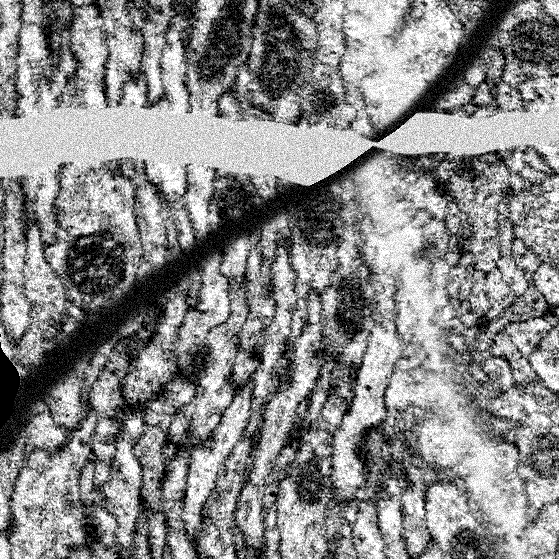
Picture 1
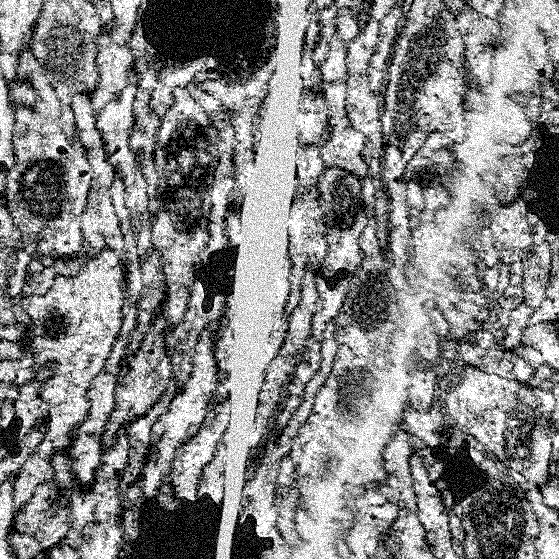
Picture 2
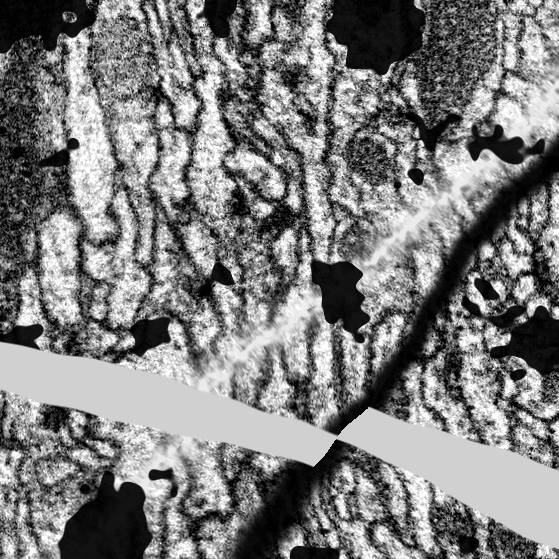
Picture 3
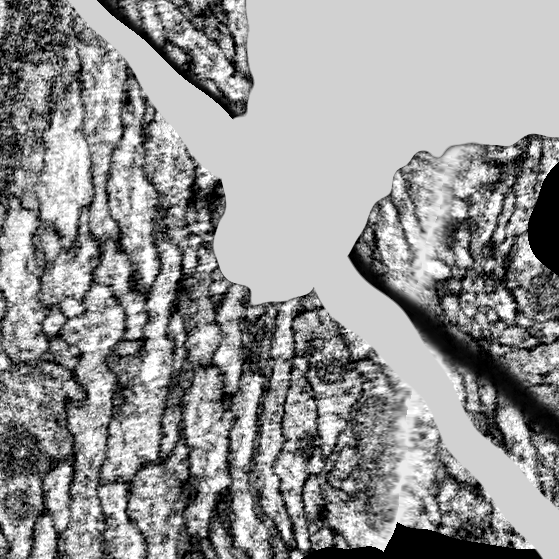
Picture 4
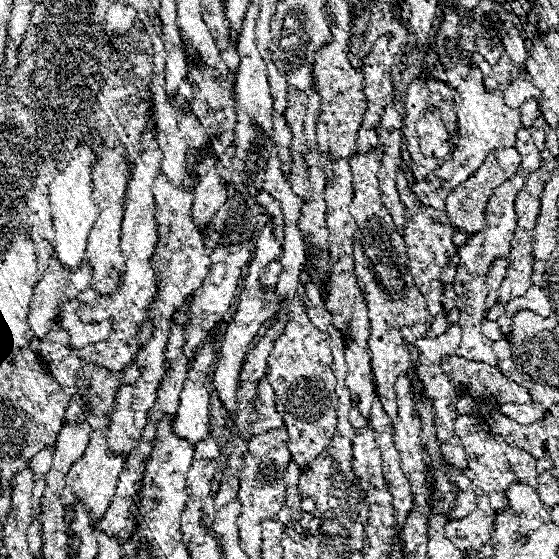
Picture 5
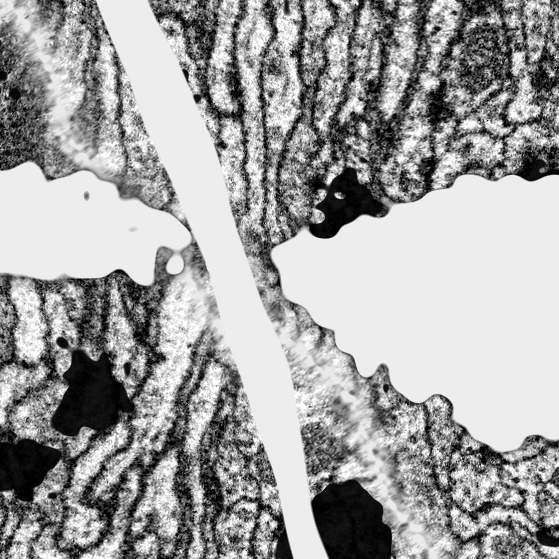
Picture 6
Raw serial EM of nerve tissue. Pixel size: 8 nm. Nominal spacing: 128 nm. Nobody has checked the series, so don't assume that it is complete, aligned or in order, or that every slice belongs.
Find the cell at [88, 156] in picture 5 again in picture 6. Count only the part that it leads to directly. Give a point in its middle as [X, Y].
[30, 335]

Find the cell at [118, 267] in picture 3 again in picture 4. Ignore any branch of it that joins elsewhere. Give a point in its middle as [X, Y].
[68, 274]

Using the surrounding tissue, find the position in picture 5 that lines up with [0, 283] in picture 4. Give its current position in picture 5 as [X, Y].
[0, 261]

